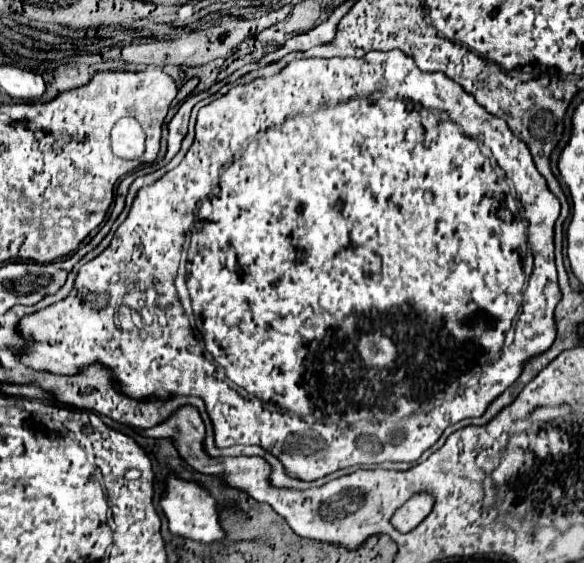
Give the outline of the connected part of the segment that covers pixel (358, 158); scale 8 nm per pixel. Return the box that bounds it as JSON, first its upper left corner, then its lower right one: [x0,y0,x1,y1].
[19,50,561,480]

